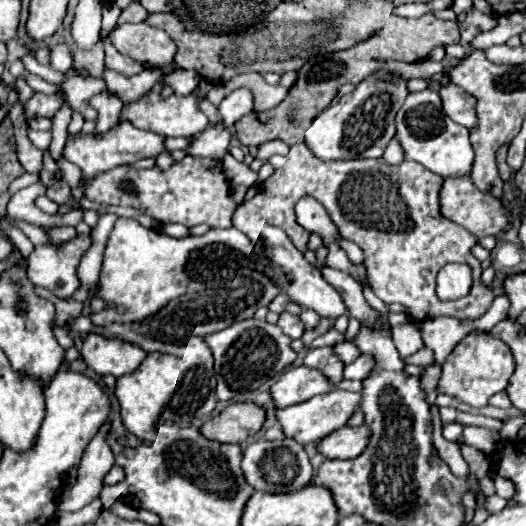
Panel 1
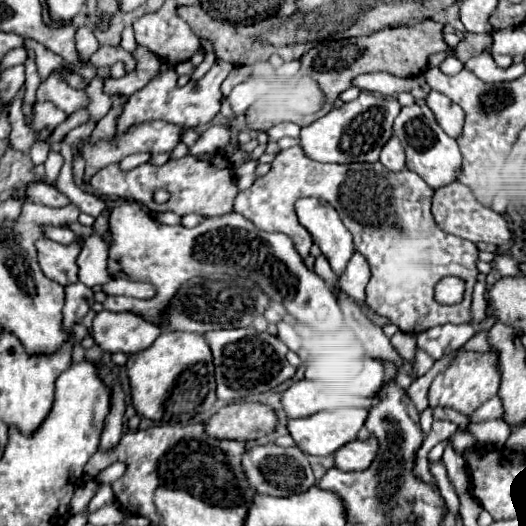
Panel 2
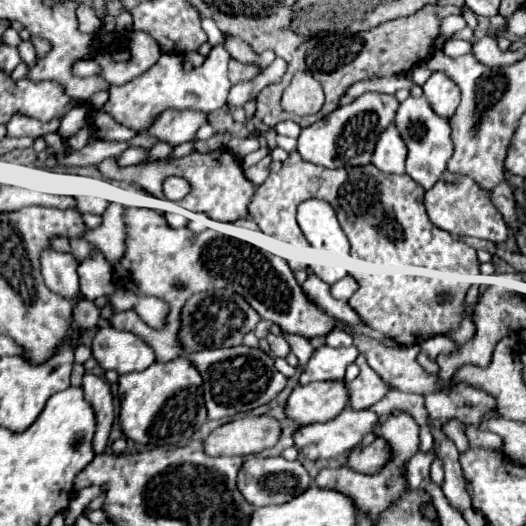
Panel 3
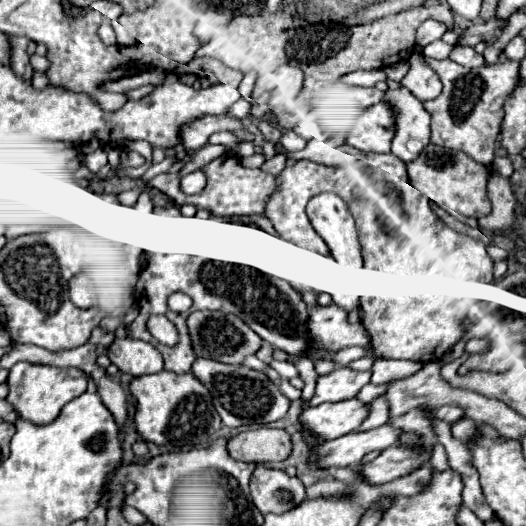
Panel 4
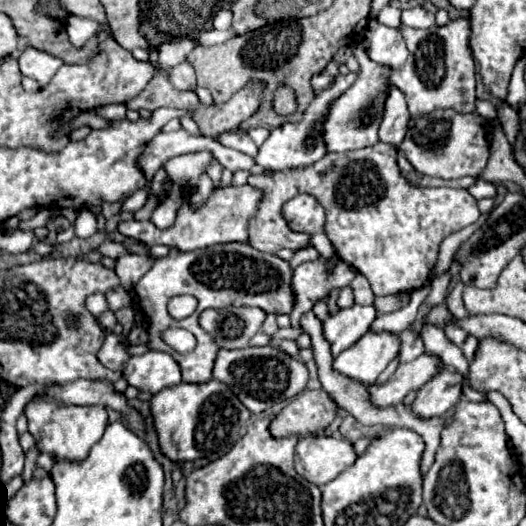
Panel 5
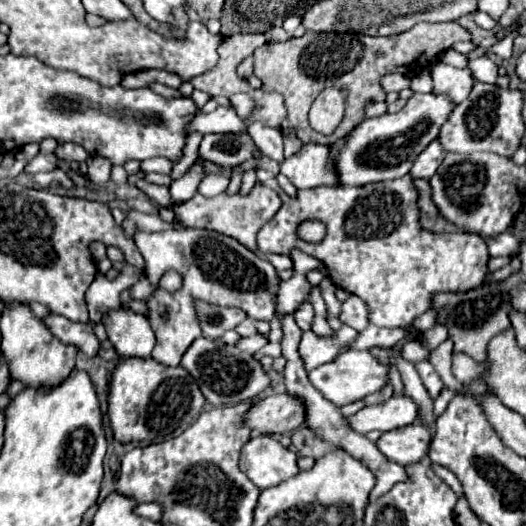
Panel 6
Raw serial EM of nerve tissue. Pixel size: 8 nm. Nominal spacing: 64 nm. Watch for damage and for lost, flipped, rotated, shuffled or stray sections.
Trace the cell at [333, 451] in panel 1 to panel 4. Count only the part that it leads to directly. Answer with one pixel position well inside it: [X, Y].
[393, 463]

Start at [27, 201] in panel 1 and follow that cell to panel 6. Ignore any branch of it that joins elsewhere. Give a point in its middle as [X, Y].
[11, 249]

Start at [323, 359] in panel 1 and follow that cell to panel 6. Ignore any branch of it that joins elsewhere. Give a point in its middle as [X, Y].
[316, 350]

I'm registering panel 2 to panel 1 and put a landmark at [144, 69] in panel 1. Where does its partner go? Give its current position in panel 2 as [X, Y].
[162, 59]

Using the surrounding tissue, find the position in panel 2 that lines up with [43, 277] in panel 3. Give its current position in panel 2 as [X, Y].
[43, 267]

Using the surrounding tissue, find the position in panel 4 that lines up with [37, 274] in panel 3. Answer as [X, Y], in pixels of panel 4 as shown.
[60, 294]

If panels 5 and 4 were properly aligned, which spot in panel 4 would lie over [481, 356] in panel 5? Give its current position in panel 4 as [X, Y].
[464, 432]

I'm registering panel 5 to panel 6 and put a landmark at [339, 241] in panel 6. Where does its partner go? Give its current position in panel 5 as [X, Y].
[333, 214]

